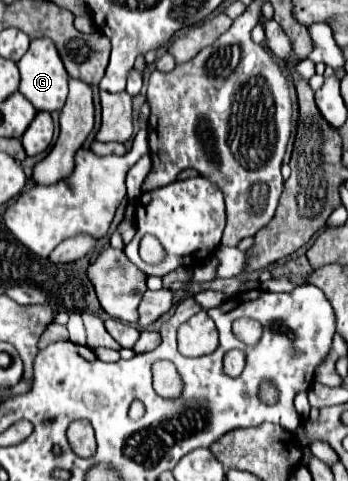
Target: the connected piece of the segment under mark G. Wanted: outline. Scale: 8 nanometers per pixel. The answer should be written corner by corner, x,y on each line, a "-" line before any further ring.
34,39
30,41
30,49
18,61
20,69
20,93
36,107
36,111
60,111
66,103
68,95
68,73
64,63
50,39

